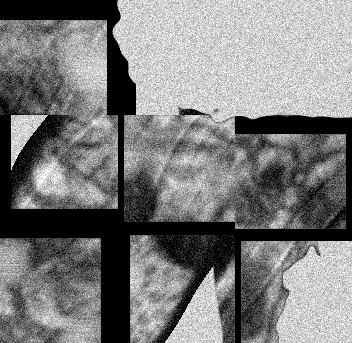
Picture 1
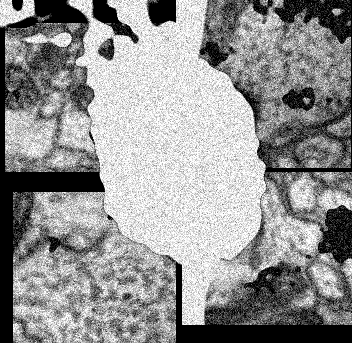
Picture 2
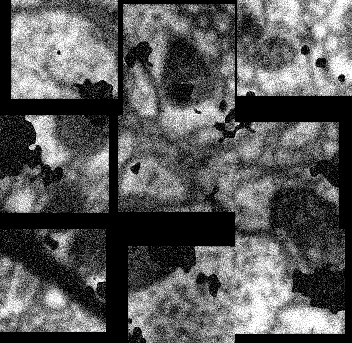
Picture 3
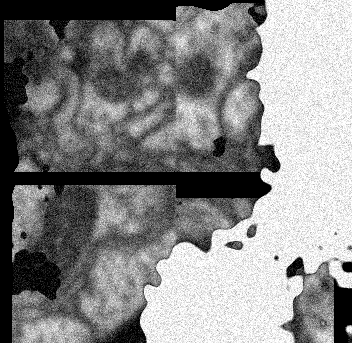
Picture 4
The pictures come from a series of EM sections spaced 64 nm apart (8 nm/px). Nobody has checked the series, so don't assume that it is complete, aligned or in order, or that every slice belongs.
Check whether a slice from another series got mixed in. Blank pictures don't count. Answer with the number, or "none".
none

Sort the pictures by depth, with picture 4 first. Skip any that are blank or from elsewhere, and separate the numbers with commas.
4, 3, 1, 2

